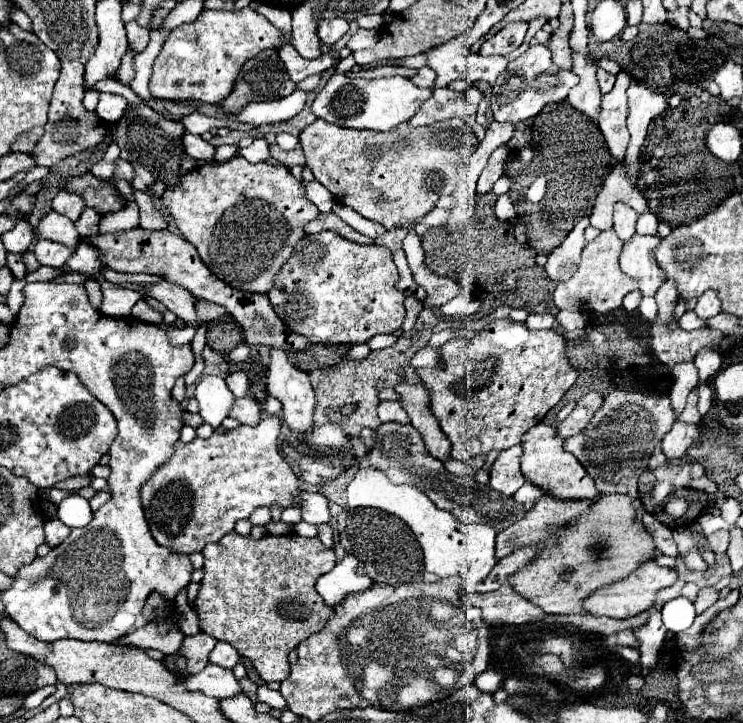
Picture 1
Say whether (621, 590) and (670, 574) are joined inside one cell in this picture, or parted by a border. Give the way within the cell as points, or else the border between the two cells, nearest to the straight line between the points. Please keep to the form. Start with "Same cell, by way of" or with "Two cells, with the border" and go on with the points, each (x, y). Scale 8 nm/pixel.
Same cell, by way of (647, 586)

